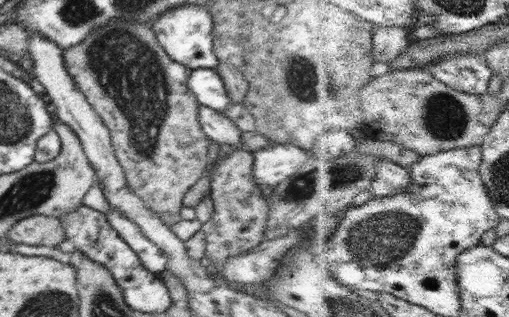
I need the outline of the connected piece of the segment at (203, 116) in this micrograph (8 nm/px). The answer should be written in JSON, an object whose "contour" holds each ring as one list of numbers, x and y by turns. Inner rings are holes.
{"contour":[[205,105,198,106,198,122,202,127,202,132,206,134,210,140,217,143,232,145,236,150,246,150,242,145,240,136,242,132,225,114,210,109]]}

